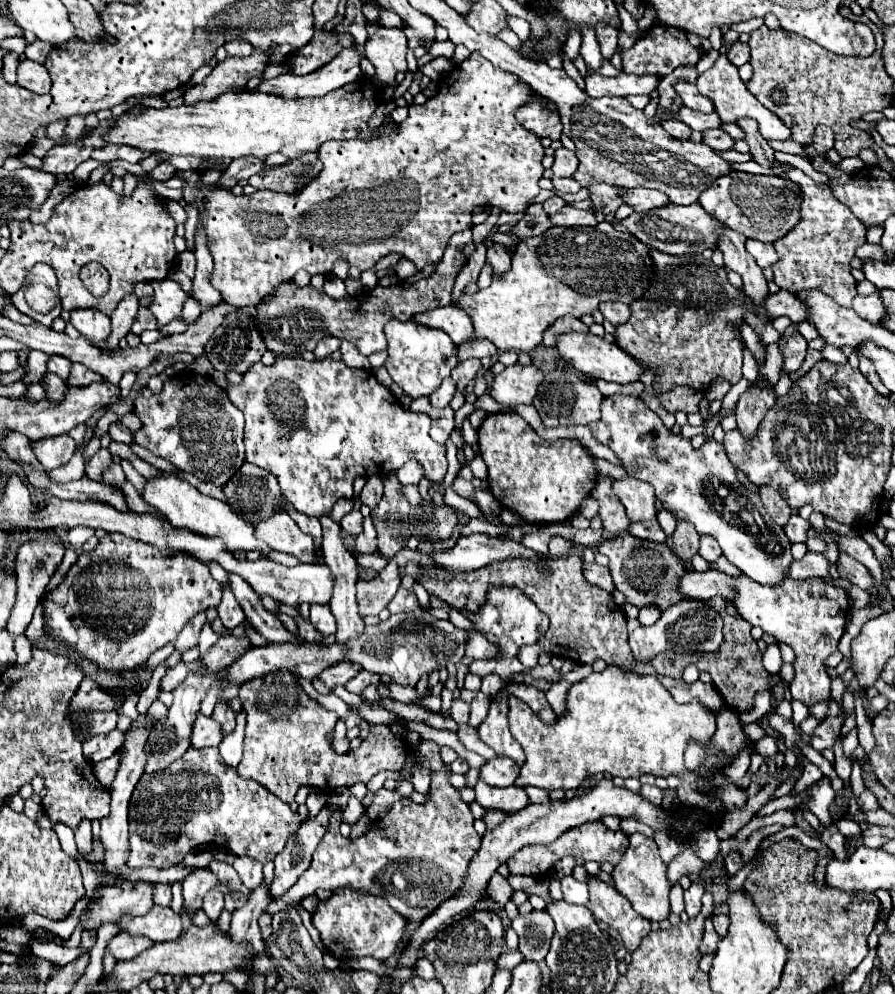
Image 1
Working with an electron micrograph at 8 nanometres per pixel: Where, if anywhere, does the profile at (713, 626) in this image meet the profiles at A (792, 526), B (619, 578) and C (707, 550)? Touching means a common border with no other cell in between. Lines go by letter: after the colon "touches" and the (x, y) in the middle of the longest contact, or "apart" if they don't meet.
A: apart
B: touches (672, 604)
C: apart

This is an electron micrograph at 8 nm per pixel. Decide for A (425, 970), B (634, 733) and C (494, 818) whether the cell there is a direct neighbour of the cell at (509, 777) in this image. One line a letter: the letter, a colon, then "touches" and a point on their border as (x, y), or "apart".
A: apart
B: touches (517, 775)
C: apart

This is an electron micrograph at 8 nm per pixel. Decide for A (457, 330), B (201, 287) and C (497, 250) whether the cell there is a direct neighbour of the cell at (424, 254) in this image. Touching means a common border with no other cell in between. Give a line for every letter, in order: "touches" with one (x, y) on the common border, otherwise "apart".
A: apart
B: touches (212, 261)
C: apart

